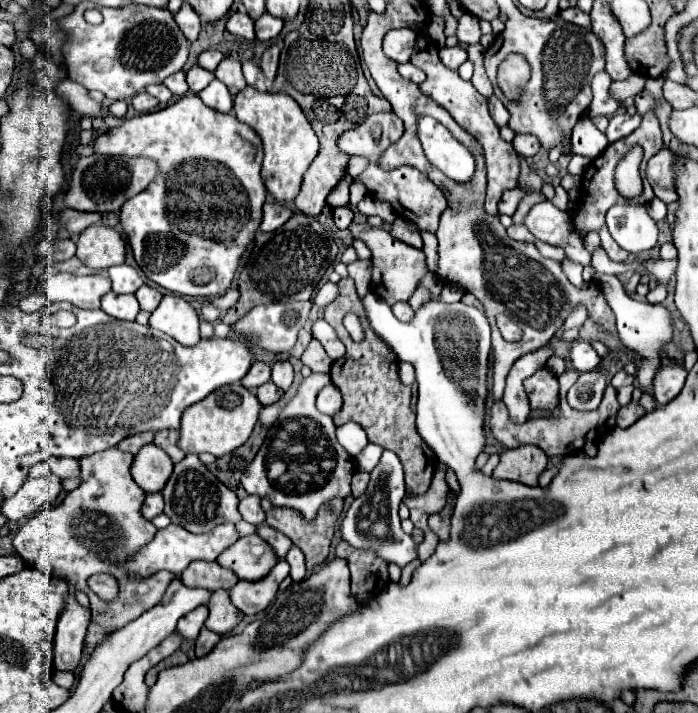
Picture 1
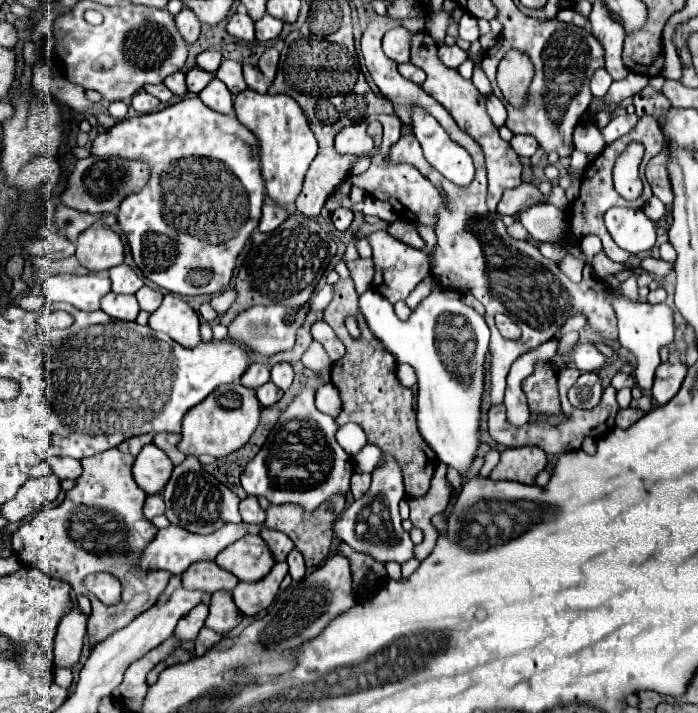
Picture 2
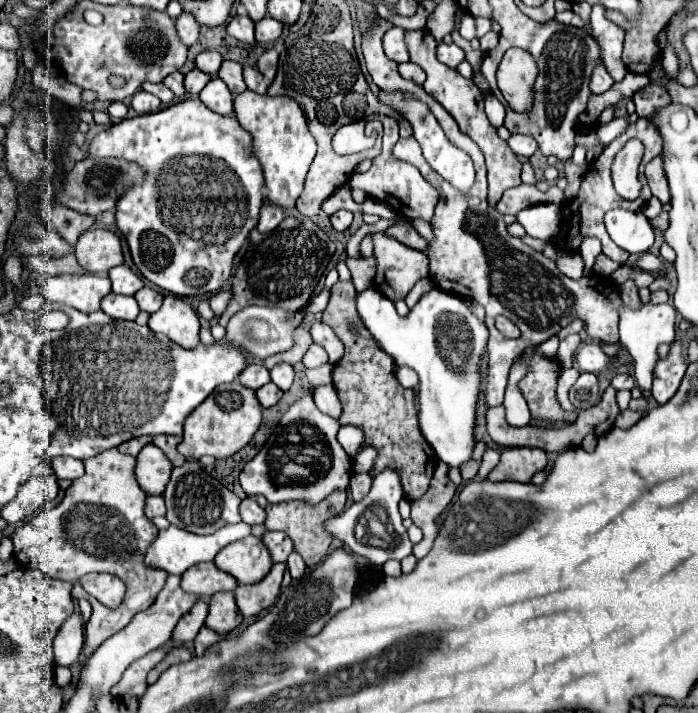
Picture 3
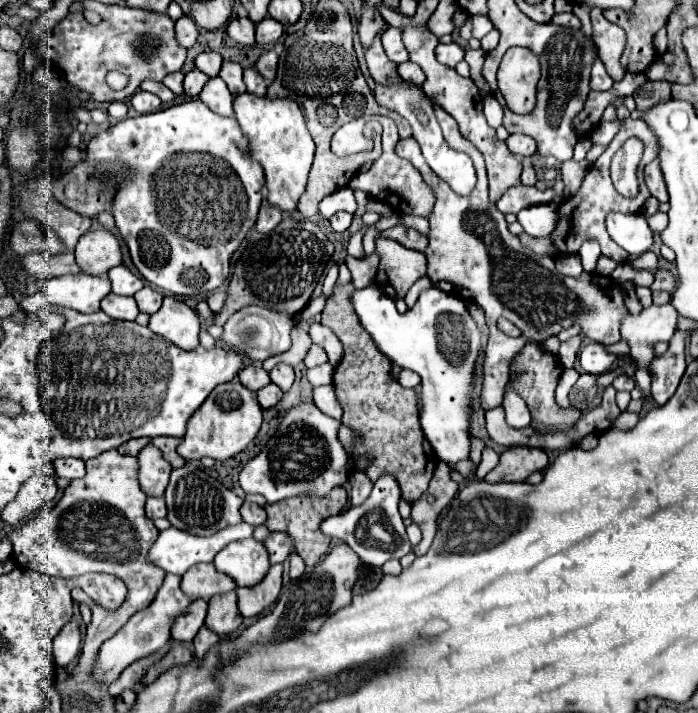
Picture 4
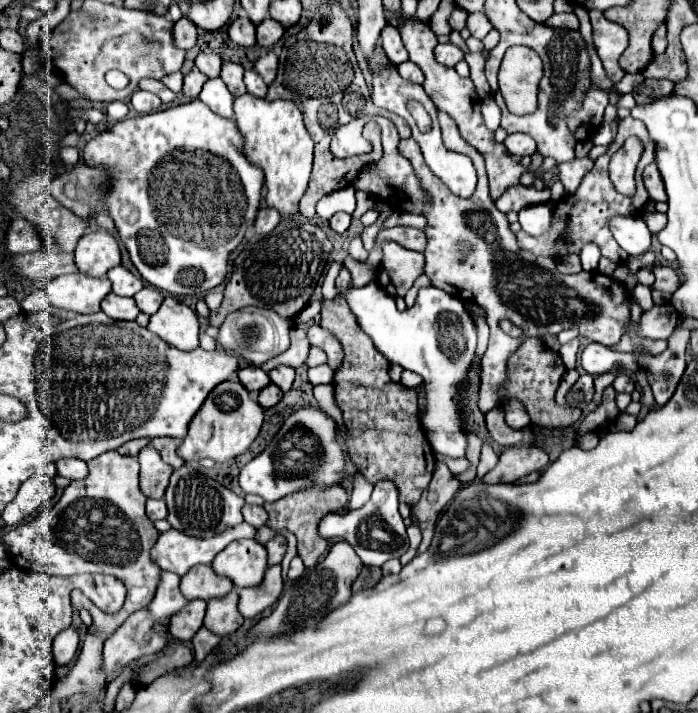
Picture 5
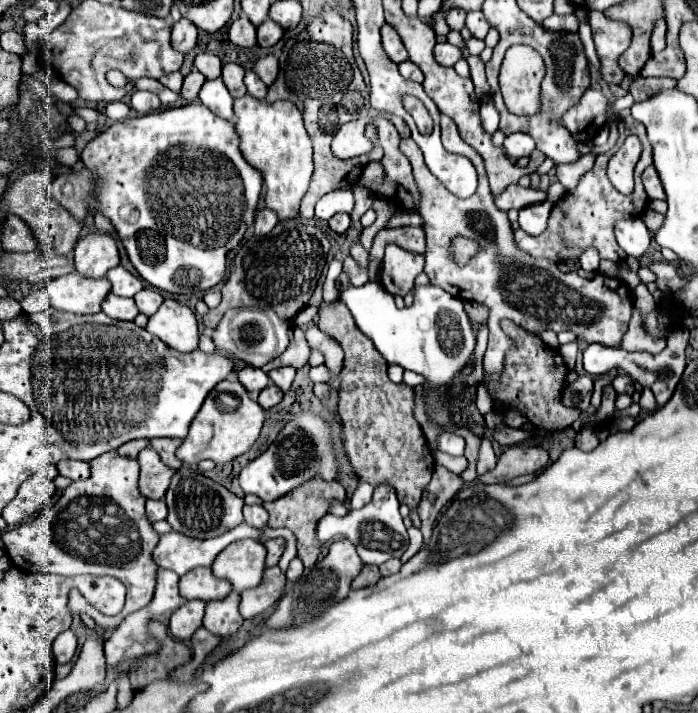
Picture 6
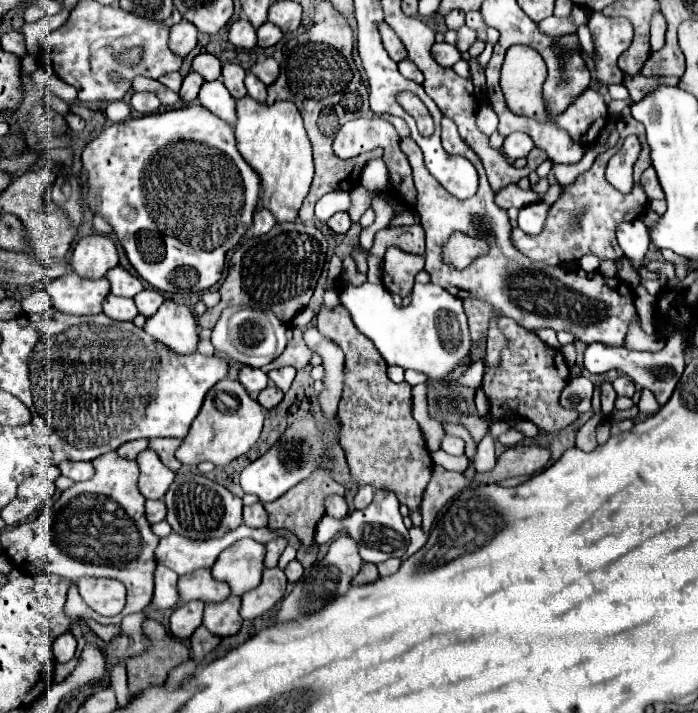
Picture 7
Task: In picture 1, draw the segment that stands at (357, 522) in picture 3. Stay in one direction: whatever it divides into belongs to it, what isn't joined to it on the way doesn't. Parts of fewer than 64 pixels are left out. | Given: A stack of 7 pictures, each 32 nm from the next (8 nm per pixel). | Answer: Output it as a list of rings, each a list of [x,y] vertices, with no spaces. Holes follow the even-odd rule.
[[[384,450],[380,462],[370,472],[370,484],[368,484],[366,492],[360,498],[356,498],[350,504],[348,512],[344,514],[344,520],[342,520],[342,526],[340,526],[342,538],[346,542],[350,542],[354,548],[374,550],[378,556],[382,556],[388,562],[394,562],[400,568],[418,560],[416,542],[412,540],[412,536],[404,534],[402,528],[400,528],[398,506],[400,506],[404,494],[406,494],[406,486],[404,486],[402,462],[394,452]]]

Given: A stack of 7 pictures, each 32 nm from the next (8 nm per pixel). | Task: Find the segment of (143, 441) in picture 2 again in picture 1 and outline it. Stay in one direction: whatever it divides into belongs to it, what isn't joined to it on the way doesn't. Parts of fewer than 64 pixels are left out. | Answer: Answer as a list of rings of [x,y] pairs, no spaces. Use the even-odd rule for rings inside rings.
[[[142,432],[142,434],[132,434],[128,438],[124,438],[118,448],[124,450],[124,452],[130,452],[130,454],[136,454],[144,444],[150,444],[154,440],[154,434],[156,432]]]

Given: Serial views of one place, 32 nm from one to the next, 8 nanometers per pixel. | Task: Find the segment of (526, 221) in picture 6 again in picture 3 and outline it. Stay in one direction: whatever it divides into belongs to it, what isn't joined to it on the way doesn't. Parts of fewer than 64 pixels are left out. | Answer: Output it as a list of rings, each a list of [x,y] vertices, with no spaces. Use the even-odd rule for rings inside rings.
[[[530,206],[526,212],[518,214],[518,222],[528,236],[552,242],[562,228],[562,210],[558,206]]]

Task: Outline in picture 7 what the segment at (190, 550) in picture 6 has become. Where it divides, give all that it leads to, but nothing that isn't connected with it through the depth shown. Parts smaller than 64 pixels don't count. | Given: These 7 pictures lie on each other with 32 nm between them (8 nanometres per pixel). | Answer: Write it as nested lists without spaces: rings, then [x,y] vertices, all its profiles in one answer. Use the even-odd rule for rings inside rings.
[[[240,524],[236,530],[228,532],[224,538],[214,538],[214,540],[204,540],[204,542],[200,542],[200,540],[190,540],[190,538],[186,538],[186,536],[180,536],[180,534],[172,532],[172,534],[164,536],[164,538],[160,538],[160,544],[158,544],[156,552],[154,552],[154,558],[156,558],[158,564],[168,566],[170,570],[174,570],[176,574],[182,576],[182,574],[190,574],[190,572],[194,572],[194,570],[198,570],[198,568],[212,568],[212,564],[216,562],[218,554],[220,554],[224,548],[228,548],[230,544],[234,544],[236,540],[240,540],[240,538],[252,538],[252,540],[256,540],[256,542],[266,544],[266,542],[274,540],[276,536],[270,534],[268,528],[258,528],[258,530],[256,530],[256,528],[250,528],[250,526],[246,526],[246,524]]]

